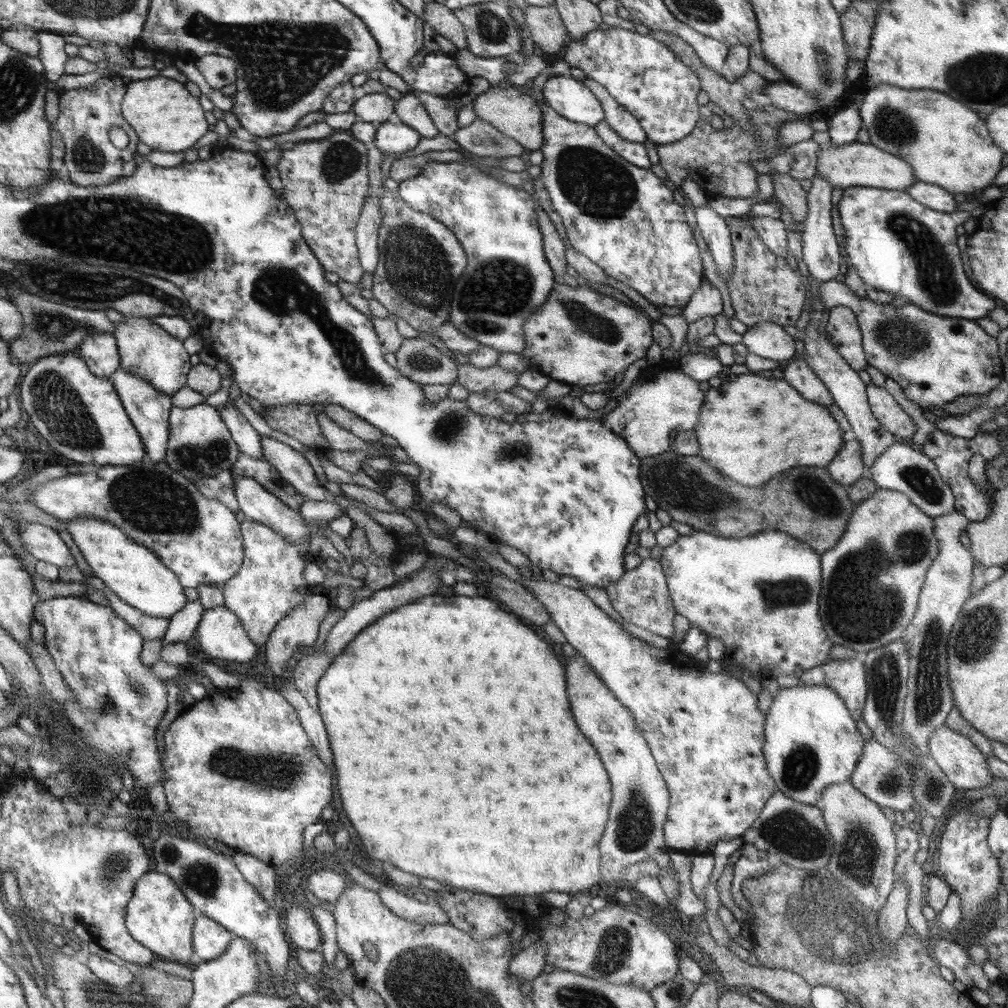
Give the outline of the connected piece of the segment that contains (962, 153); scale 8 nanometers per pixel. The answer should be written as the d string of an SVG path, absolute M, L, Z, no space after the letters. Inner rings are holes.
M880 84L874 88L867 88L858 96L860 98L858 111L862 126L870 137L870 144L884 149L884 152L903 157L915 168L915 177L918 181L935 184L950 193L972 193L984 189L996 179L996 173L1002 168L1002 159L1005 152L996 146L986 121L975 110L960 104L958 100L950 98L944 92L933 90L908 90L891 84Z

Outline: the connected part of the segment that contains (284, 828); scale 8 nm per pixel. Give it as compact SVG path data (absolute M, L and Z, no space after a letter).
M244 680L237 688L220 690L219 693L210 694L209 697L184 708L164 732L164 747L163 763L167 776L163 780L162 788L170 806L168 812L171 820L182 827L187 826L196 836L205 839L214 838L214 840L223 842L226 846L230 846L235 850L255 856L274 868L284 863L290 864L291 860L295 860L300 855L301 850L305 850L304 842L302 842L304 830L310 824L317 824L320 821L322 810L332 800L332 778L328 774L328 768L317 756L308 734L306 734L300 720L297 718L294 708L286 701L281 692L266 688L256 680Z

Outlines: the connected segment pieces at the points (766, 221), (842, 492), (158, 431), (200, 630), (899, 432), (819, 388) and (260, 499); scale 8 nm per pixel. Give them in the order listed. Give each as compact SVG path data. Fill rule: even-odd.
M754 216L752 226L764 245L776 256L786 258L788 254L787 232L789 227L786 221L778 221L774 218Z
M669 448L662 454L643 458L644 489L676 522L733 539L758 534L762 528L774 528L808 540L819 553L832 550L840 542L857 505L848 496L847 486L834 479L826 468L806 466L782 472L764 488L746 488L708 466L700 455L684 456Z
M122 366L109 379L118 390L127 415L131 417L132 423L139 429L140 436L143 437L144 444L147 447L146 460L150 460L152 463L165 460L169 439L169 414L173 407L171 395L160 393L140 375L128 372Z
M226 605L204 610L195 632L200 648L212 658L250 662L258 654L258 646L246 636L240 621Z
M866 384L866 398L874 417L900 440L911 442L916 432L912 418L898 405L898 401L884 387Z
M804 357L795 358L791 363L785 364L783 379L787 380L792 388L801 392L808 400L816 401L826 408L834 406L834 397L831 395L830 389L824 384L824 381L820 380L819 376L816 376Z
M234 475L231 487L239 502L239 509L246 518L268 525L292 543L302 543L304 539L313 536L310 526L300 516L300 512L284 504L280 497L268 492L255 478Z

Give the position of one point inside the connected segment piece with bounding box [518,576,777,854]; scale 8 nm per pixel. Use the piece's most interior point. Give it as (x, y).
(706, 731)

